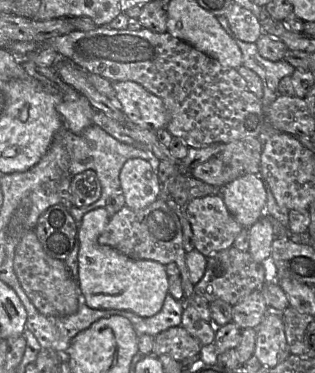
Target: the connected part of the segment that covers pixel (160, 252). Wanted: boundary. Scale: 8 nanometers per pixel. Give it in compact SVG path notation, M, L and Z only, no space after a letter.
M161 198L140 211L133 211L123 206L109 218L104 231L98 237L98 243L110 246L131 259L153 260L165 266L172 262L176 263L181 271L184 298L195 294L195 286L190 281L186 267L186 251L183 246L182 226L179 217Z

